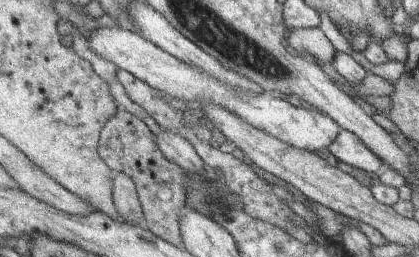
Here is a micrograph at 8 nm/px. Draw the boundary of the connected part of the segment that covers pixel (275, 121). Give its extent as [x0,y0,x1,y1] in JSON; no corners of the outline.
[87,27,341,152]

